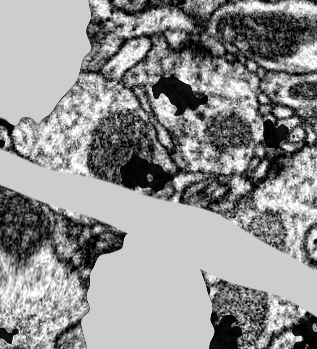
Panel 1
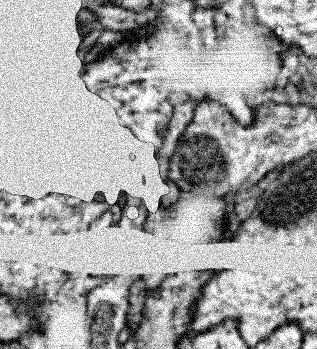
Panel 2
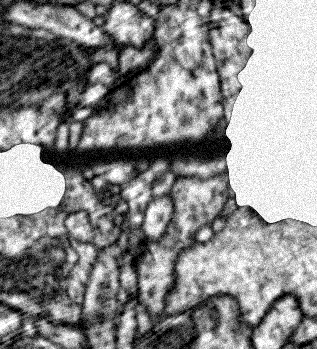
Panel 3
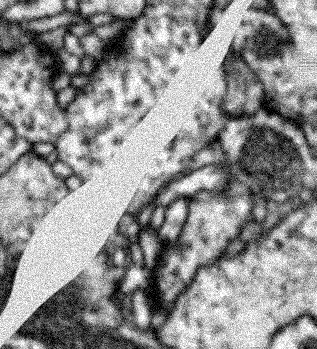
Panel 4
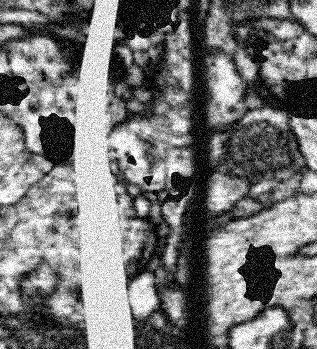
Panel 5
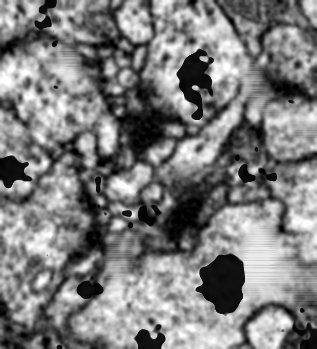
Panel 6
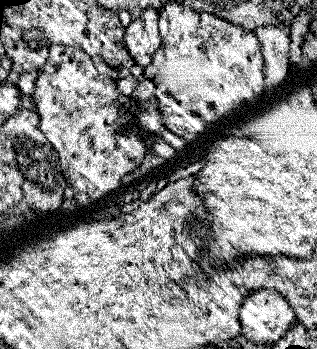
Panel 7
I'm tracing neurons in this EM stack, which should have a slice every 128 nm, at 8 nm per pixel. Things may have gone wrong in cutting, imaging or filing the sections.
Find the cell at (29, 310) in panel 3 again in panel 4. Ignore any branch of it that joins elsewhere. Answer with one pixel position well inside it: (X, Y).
(55, 316)

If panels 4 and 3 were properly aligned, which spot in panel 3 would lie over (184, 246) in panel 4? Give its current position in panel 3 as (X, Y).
(174, 219)

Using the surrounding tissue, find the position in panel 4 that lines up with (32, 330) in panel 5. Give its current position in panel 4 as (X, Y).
(51, 338)

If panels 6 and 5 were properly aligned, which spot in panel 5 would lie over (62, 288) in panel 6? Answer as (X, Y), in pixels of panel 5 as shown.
(67, 291)

